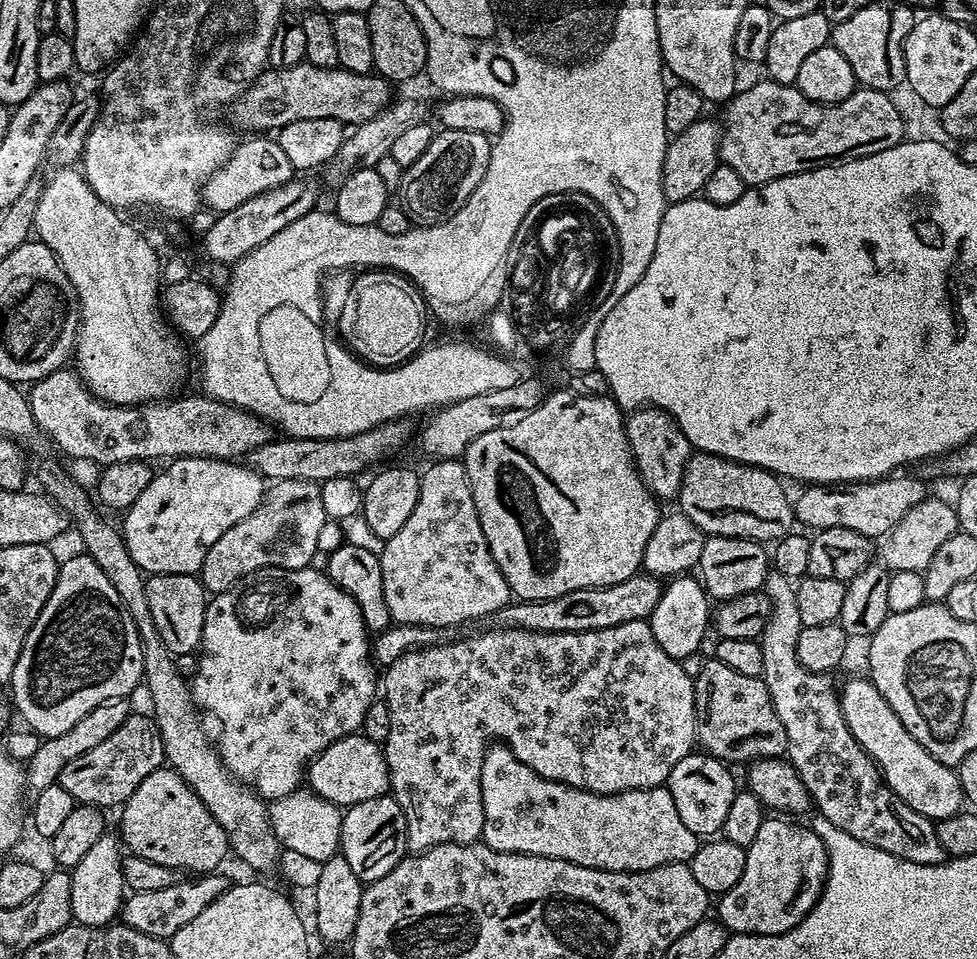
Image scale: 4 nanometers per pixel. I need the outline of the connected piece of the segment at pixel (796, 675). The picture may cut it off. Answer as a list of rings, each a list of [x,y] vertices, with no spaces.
[[[769,571],[764,579],[762,591],[772,603],[772,616],[766,622],[764,632],[760,636],[762,646],[762,670],[766,690],[770,690],[770,698],[774,710],[778,714],[778,722],[786,726],[788,739],[787,759],[796,767],[796,773],[802,778],[806,790],[810,794],[815,811],[826,817],[838,830],[846,830],[850,838],[858,838],[878,850],[886,850],[886,854],[894,854],[906,862],[919,864],[945,863],[946,853],[942,850],[942,842],[938,842],[936,825],[927,820],[918,810],[906,806],[902,798],[898,798],[884,783],[880,769],[875,762],[858,746],[854,734],[850,734],[850,726],[846,726],[846,718],[842,714],[837,685],[832,685],[833,677],[822,672],[811,672],[798,662],[796,643],[801,630],[798,618],[798,602],[793,581],[787,580],[781,572]]]

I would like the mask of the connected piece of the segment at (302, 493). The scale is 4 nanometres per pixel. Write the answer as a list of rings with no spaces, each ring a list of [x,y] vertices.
[[[277,480],[265,491],[262,502],[242,522],[234,522],[202,562],[198,579],[209,593],[225,592],[231,584],[263,568],[307,568],[318,556],[318,533],[327,522],[322,490],[314,480]]]

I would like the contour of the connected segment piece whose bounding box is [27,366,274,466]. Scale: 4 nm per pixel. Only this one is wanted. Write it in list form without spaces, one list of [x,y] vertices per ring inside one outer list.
[[[65,366],[31,385],[27,399],[34,422],[44,436],[48,435],[66,455],[76,460],[93,460],[99,466],[131,460],[157,462],[181,456],[236,460],[274,439],[269,421],[233,404],[213,400],[207,394],[199,395],[184,396],[181,400],[165,398],[150,404],[109,404],[85,384],[79,371]]]

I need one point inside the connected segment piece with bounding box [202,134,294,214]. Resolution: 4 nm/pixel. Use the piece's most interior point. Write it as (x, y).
(258, 164)

